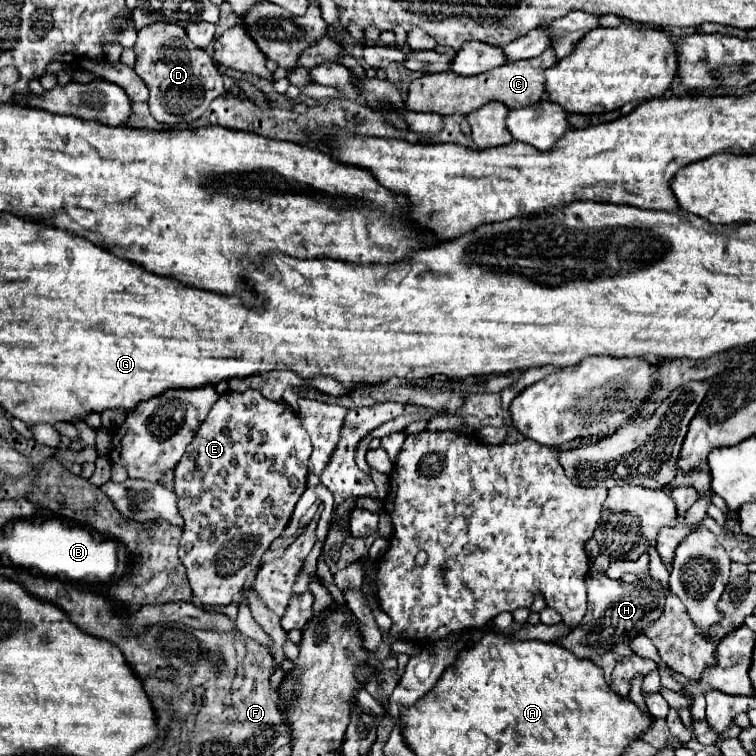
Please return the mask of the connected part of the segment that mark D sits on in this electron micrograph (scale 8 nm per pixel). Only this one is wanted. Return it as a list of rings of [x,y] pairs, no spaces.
[[[156,22],[152,26],[146,26],[142,30],[138,30],[138,40],[134,44],[134,52],[136,52],[136,74],[140,74],[140,78],[144,80],[144,84],[150,90],[150,112],[158,122],[176,126],[176,124],[190,124],[196,118],[200,118],[206,108],[210,106],[210,102],[216,96],[224,94],[224,84],[222,84],[222,76],[216,68],[216,64],[212,62],[210,54],[206,50],[196,48],[188,36],[186,30],[178,24],[170,24],[170,22]]]

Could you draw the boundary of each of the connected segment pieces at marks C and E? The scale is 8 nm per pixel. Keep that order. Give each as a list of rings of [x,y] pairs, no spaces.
[[[544,52],[530,60],[518,60],[508,62],[496,70],[474,74],[474,76],[460,76],[454,72],[438,72],[438,74],[426,74],[410,82],[408,94],[404,100],[406,110],[412,112],[436,112],[442,116],[450,114],[470,114],[472,110],[484,106],[490,100],[500,100],[508,108],[522,108],[540,102],[544,96],[544,70],[550,68],[556,62],[554,52]]]
[[[228,390],[212,406],[200,432],[174,468],[174,492],[178,494],[178,510],[186,522],[178,554],[188,570],[194,600],[200,606],[224,608],[238,598],[246,576],[260,566],[272,540],[288,526],[294,506],[306,488],[310,454],[310,436],[302,428],[300,418],[286,404],[272,402],[258,390]]]

